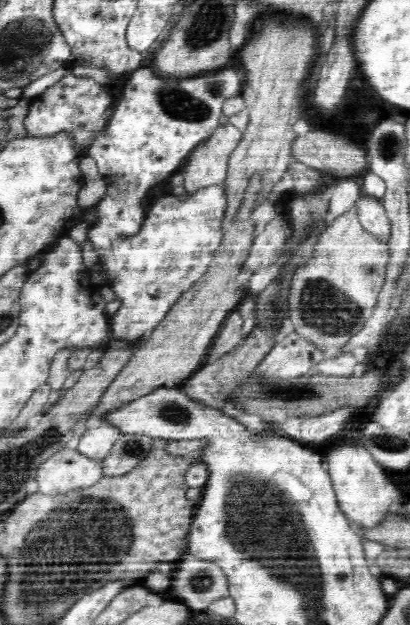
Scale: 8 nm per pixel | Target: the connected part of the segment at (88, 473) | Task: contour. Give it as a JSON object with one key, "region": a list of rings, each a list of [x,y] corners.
{"region":[[[62,447],[38,467],[38,491],[46,495],[92,486],[104,476],[102,465],[79,451]]]}

